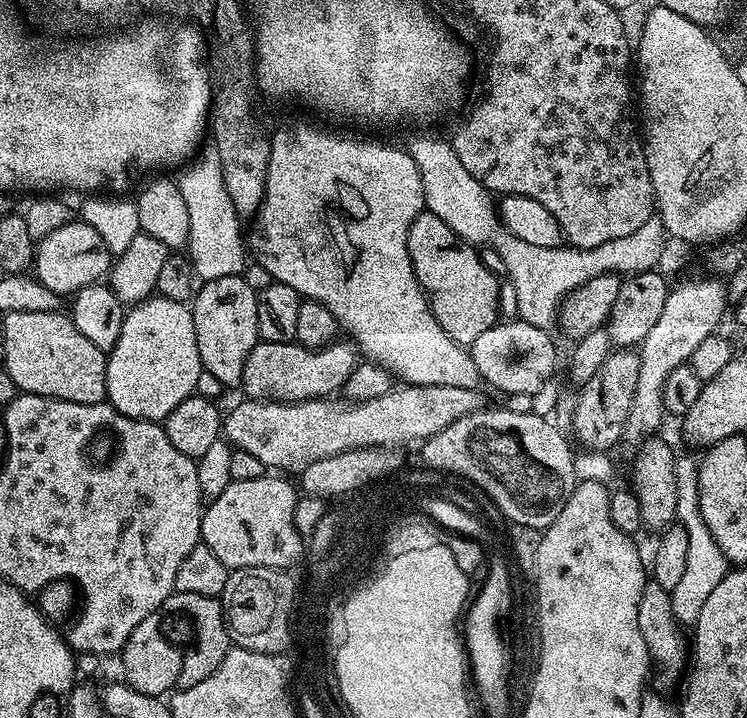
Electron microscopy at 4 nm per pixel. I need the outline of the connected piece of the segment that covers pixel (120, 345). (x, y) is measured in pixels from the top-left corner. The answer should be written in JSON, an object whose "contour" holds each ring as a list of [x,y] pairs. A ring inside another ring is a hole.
{"contour":[[[156,294],[129,307],[124,314],[122,334],[118,334],[118,342],[112,351],[107,353],[108,369],[106,370],[107,403],[139,420],[163,422],[187,396],[197,391],[196,383],[202,377],[200,355],[198,354],[198,338],[194,334],[194,318],[192,309],[185,302],[174,302],[170,298]]]}

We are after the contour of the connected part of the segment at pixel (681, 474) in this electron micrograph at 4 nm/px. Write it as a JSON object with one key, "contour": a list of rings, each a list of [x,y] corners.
{"contour":[[[681,459],[676,465],[676,485],[678,486],[678,506],[676,507],[676,520],[684,525],[686,530],[686,571],[682,573],[682,582],[674,586],[672,591],[672,609],[674,618],[682,626],[695,625],[698,613],[710,593],[722,582],[724,575],[729,572],[730,565],[727,558],[718,550],[718,542],[714,542],[714,534],[706,530],[706,522],[702,522],[702,514],[698,506],[698,478],[694,472],[694,464]]]}

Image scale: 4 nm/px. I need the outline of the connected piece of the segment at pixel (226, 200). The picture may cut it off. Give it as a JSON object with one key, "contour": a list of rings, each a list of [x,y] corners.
{"contour":[[[215,158],[198,159],[193,159],[183,169],[185,172],[178,176],[182,198],[190,214],[190,234],[186,255],[192,261],[192,268],[201,281],[241,275],[245,271],[243,268],[246,236],[245,233],[244,236],[240,233],[242,218],[236,213],[230,194],[226,194],[224,167]]]}

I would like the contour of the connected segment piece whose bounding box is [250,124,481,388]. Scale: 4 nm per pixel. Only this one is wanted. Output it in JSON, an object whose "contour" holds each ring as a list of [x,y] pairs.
{"contour":[[[288,124],[285,128],[273,131],[270,136],[270,166],[266,174],[266,190],[264,200],[260,203],[260,210],[254,217],[256,225],[250,232],[250,252],[256,255],[256,260],[269,272],[271,279],[278,284],[294,286],[301,298],[317,300],[334,314],[337,325],[344,328],[354,341],[357,349],[364,352],[373,364],[380,364],[392,373],[397,381],[404,384],[418,386],[462,386],[476,388],[481,383],[478,366],[474,366],[471,351],[463,344],[456,344],[442,326],[438,326],[438,318],[434,318],[432,308],[428,305],[428,298],[420,289],[420,284],[414,274],[414,266],[410,262],[408,253],[408,235],[414,218],[425,211],[424,195],[422,194],[422,174],[410,158],[410,154],[403,147],[395,148],[392,144],[379,144],[376,140],[367,140],[364,136],[347,136],[344,132],[331,132],[328,128],[315,128],[312,124]]]}

